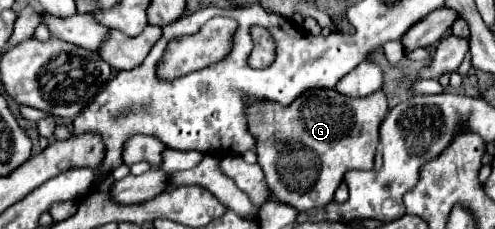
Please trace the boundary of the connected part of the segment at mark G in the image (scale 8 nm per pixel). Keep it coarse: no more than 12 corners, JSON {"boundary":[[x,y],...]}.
{"boundary":[[338,91],[254,105],[270,201],[328,205],[372,169],[388,103]]}

